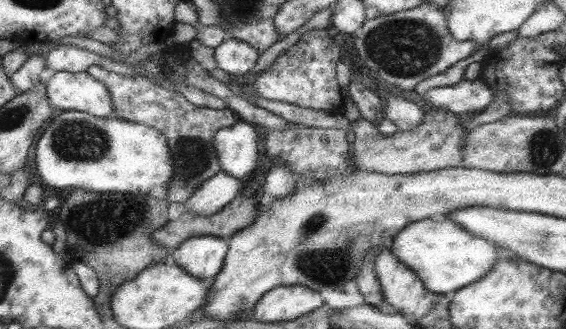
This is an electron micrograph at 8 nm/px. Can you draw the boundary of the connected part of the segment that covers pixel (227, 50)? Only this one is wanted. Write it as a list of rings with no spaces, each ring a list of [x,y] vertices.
[[[225,38],[219,46],[213,48],[213,58],[217,68],[231,74],[233,78],[239,78],[255,66],[259,52],[237,38]]]

